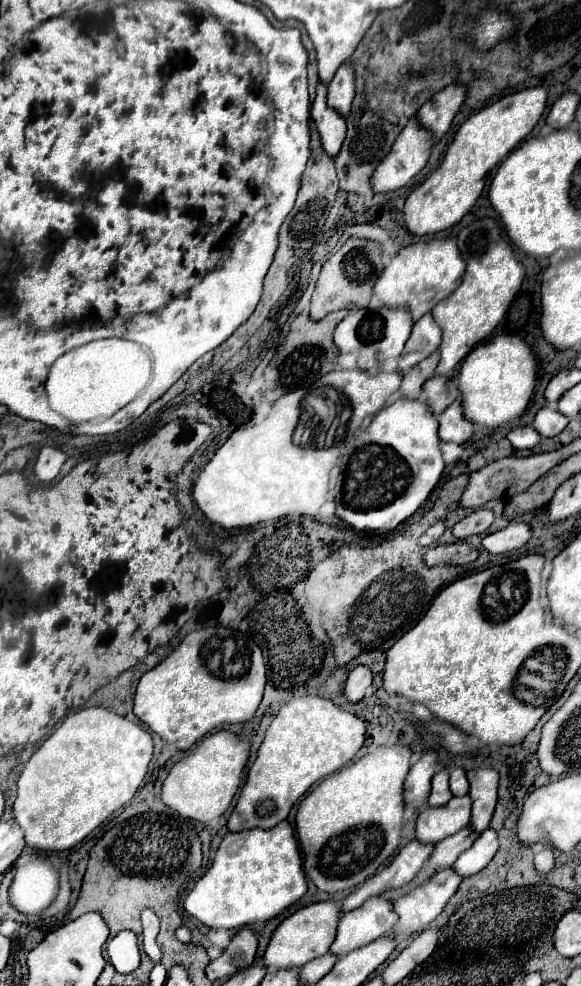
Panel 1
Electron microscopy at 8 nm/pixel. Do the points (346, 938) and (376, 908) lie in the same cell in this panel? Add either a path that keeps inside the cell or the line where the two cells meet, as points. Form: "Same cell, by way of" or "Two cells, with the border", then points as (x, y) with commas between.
Same cell, by way of (357, 922)

